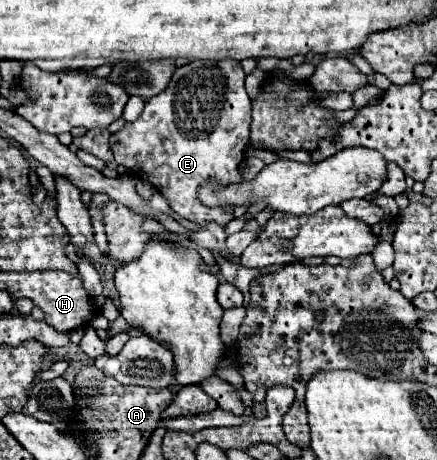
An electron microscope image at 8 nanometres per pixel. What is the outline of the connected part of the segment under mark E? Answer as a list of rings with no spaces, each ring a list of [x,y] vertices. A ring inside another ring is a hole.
[[[192,60],[186,66],[178,66],[168,82],[166,90],[150,98],[144,106],[144,112],[134,120],[126,122],[120,132],[110,136],[110,148],[114,152],[114,160],[128,170],[132,170],[138,178],[148,180],[156,190],[170,200],[170,206],[176,214],[186,220],[204,224],[204,220],[214,220],[226,226],[234,220],[232,210],[222,208],[206,208],[198,204],[198,184],[202,180],[218,180],[220,184],[238,182],[240,172],[238,166],[244,160],[244,150],[248,148],[248,134],[250,134],[250,98],[244,90],[244,70],[238,60]]]

